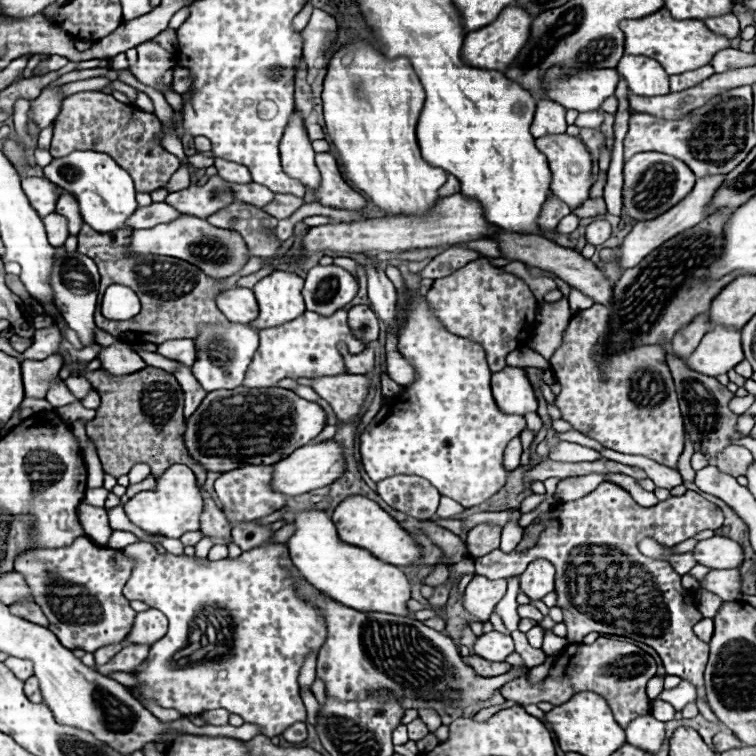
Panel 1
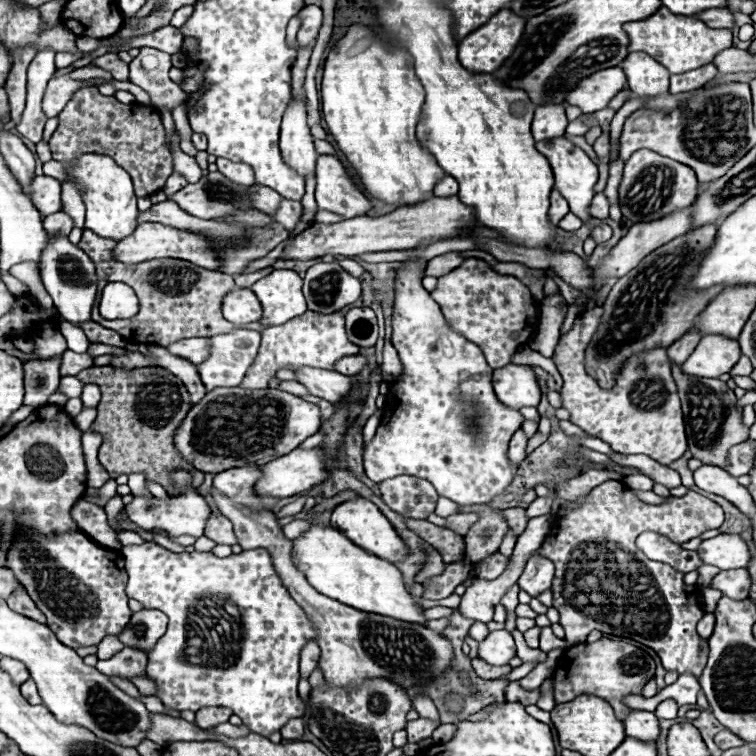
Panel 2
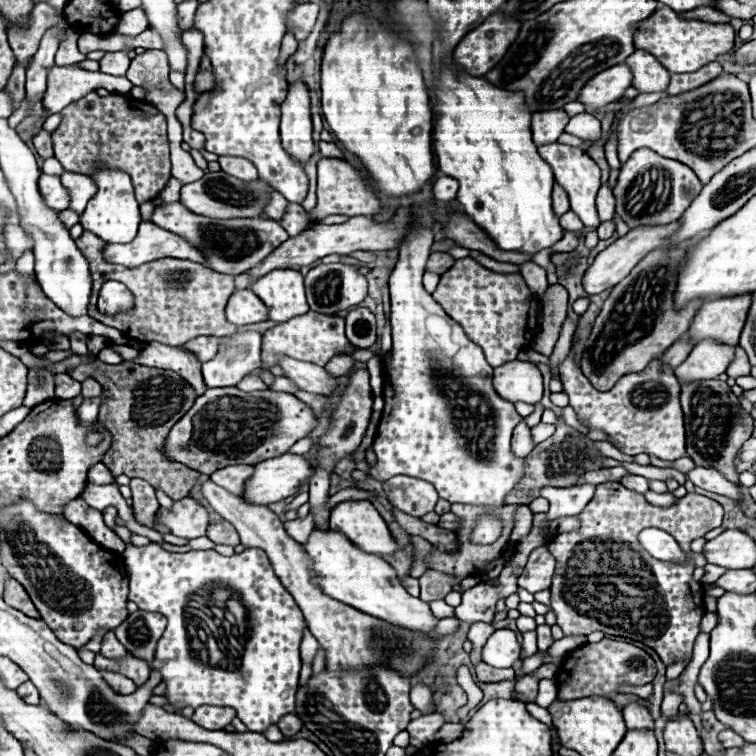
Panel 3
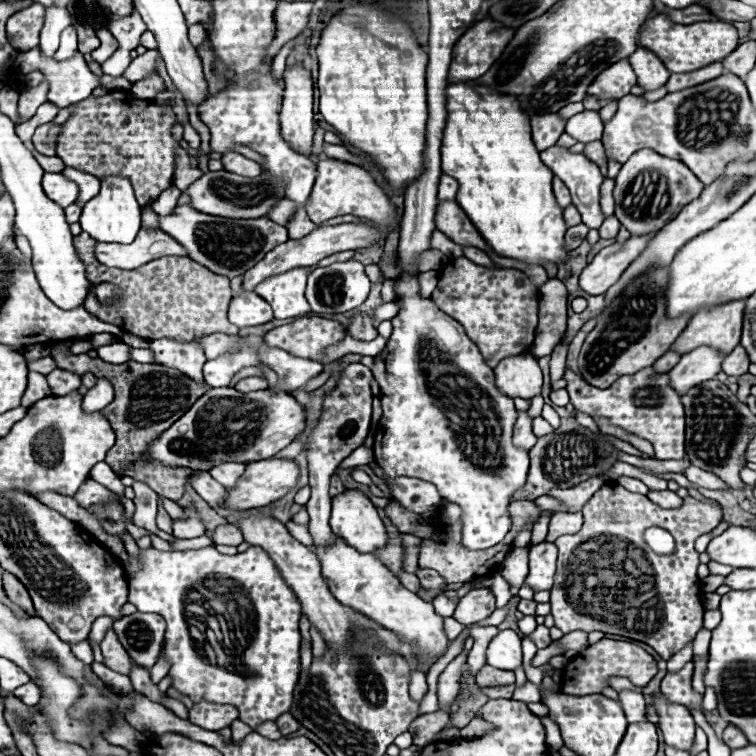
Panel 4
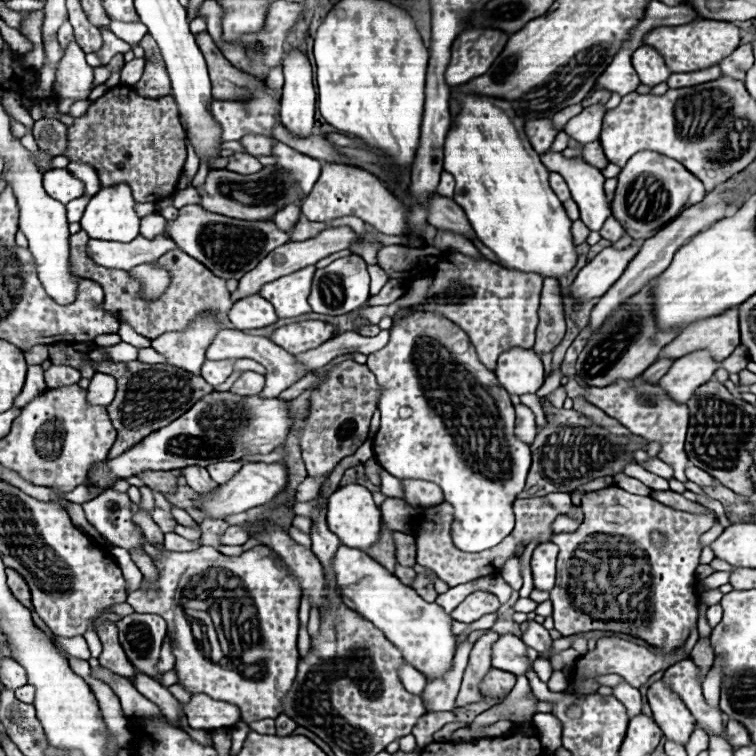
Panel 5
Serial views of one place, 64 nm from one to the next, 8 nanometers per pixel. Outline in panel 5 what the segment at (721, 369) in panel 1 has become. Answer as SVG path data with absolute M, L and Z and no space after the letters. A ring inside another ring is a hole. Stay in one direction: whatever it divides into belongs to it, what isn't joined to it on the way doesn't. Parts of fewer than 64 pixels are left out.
M692 352L692 356L682 356L672 364L664 378L660 378L660 386L680 404L694 394L694 390L708 380L712 380L714 372L720 364L708 356L708 352Z

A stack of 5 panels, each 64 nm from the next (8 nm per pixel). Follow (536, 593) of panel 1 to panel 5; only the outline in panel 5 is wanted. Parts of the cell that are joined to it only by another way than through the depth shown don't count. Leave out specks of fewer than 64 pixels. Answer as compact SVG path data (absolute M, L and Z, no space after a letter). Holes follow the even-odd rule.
M552 542L538 544L532 552L532 578L536 590L552 590L554 588L554 576L556 576L556 556L558 548Z

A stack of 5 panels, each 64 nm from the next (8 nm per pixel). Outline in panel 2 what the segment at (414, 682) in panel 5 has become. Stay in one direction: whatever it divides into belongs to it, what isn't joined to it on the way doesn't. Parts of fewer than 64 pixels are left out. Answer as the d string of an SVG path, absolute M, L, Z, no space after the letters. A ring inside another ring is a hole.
M418 694L418 696L414 698L414 710L416 710L422 718L428 718L428 720L432 720L432 722L438 722L438 720L440 720L436 706L434 706L432 700L430 700L428 696L424 696L424 694Z

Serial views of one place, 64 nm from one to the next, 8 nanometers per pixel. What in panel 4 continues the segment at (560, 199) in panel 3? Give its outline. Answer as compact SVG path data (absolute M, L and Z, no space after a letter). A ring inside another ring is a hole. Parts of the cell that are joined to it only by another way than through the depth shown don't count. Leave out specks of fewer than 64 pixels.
M558 178L552 180L552 186L554 186L554 196L556 196L558 206L560 206L562 210L568 208L568 206L570 206L570 192L568 192L568 188L566 188Z

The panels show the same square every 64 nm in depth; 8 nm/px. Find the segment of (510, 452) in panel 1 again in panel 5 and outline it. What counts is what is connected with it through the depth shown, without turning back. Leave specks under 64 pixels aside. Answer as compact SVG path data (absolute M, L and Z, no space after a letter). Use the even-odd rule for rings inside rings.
M524 404L516 406L516 436L520 436L520 440L524 440L526 444L532 444L532 440L536 438L534 414Z

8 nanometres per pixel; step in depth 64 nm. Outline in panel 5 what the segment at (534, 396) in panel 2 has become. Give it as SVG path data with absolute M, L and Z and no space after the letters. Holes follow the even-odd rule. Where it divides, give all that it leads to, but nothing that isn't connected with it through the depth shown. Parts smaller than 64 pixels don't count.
M512 348L498 358L496 378L508 394L524 396L536 394L538 388L544 384L544 368L540 356L534 350Z

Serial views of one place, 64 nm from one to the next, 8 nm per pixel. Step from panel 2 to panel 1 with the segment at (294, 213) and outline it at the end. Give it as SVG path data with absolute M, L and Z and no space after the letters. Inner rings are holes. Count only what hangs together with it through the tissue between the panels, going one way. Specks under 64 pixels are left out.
M276 194L274 200L272 200L272 204L266 204L262 210L268 212L270 216L282 220L282 218L292 216L302 204L304 204L302 198L296 198L296 196L280 196L280 194Z

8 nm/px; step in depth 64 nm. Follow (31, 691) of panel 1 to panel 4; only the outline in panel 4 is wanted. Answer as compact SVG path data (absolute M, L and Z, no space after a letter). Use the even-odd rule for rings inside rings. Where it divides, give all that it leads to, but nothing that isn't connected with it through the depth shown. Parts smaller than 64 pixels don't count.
M28 682L28 684L20 686L20 688L16 688L14 696L20 698L28 706L36 706L40 702L40 688L34 682Z

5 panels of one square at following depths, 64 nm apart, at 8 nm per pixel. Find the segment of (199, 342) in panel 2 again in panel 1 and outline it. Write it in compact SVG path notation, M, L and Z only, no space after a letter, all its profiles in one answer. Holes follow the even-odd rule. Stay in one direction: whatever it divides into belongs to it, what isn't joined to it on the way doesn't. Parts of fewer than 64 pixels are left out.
M182 338L182 340L168 340L168 342L160 344L156 352L162 354L164 358L182 362L184 366L192 366L194 360L196 360L196 348L194 348L192 340L186 340L186 338Z

